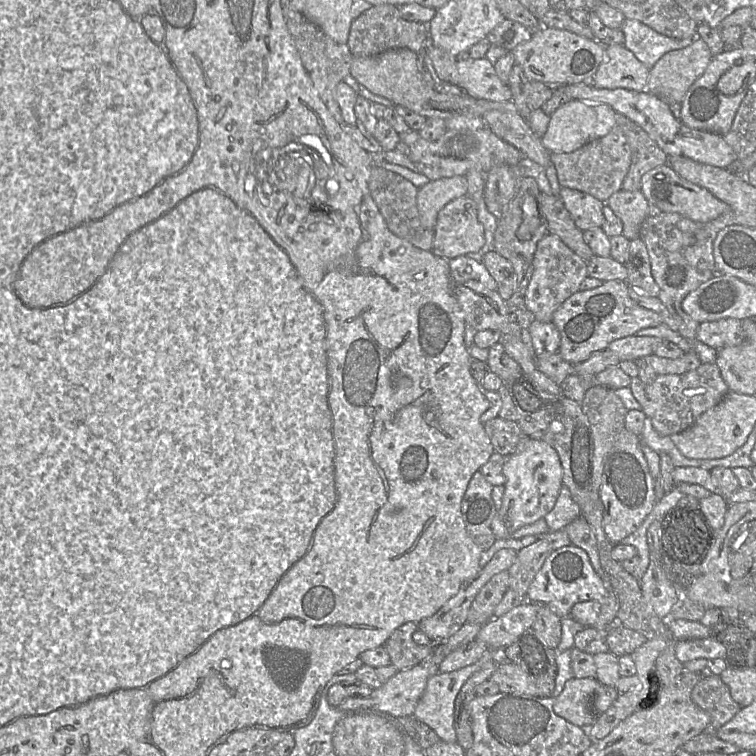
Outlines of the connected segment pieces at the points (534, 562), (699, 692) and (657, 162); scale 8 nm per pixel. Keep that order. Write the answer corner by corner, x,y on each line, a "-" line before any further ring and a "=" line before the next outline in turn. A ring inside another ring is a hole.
538,539
530,546
518,551
514,564
508,570
508,588
527,600
528,588
551,552
553,551
545,539
=
702,673
691,692
692,701
710,716
710,724
703,733
714,733
730,721
741,709
720,676
=
616,113
615,120
616,127
625,135
631,152
631,165
622,189
641,190
642,176
656,167
667,164
669,156
636,123
619,113

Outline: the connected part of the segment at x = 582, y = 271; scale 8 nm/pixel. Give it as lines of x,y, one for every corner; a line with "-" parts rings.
547,233
537,244
532,265
533,273
525,295
526,307
535,320
550,322
553,313
561,304
580,290
582,281
587,277
587,262
566,246
559,237

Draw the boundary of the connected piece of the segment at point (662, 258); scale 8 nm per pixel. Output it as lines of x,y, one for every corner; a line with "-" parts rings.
661,212
659,215
648,216
640,229
640,238
645,243
651,262
652,276
660,288
659,299
667,307
679,324
679,333
694,343
697,341
699,322
690,317
682,308
682,301
701,284
716,276
711,270
698,270
685,259
685,250
696,241
695,235
682,232
677,223
683,217
676,212

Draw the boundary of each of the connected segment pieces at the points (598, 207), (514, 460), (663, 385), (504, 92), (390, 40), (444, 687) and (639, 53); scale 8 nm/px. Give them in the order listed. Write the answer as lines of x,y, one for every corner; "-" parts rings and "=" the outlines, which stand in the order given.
562,187
559,197
581,231
602,227
605,202
579,190
=
525,438
517,451
507,456
503,466
506,478
502,505
493,521
496,539
509,539
515,531
544,518
554,507
562,484
562,466
557,451
544,441
=
716,363
701,364
695,370
680,375
658,375
652,384
646,384
634,377
631,378
630,388
642,411
661,436
671,436
690,428
704,412
716,406
730,391
=
485,57
457,62
457,86
476,99
512,100
510,87
499,79
494,65
=
376,5
352,21
347,45
354,57
372,57
387,50
402,48
423,53
427,46
429,48
428,26
403,19
395,5
=
488,649
482,657
474,664
461,668
459,670
447,673
437,673
431,676
425,688
425,691
417,703
414,711
414,716
419,721
431,727
439,736
441,741
456,743
457,734
455,730
455,701
458,693
467,680
476,672
486,668
502,657
504,650
490,650
=
625,19
621,30
625,37
624,46
649,70
667,52
683,49
693,41
667,37
633,19

